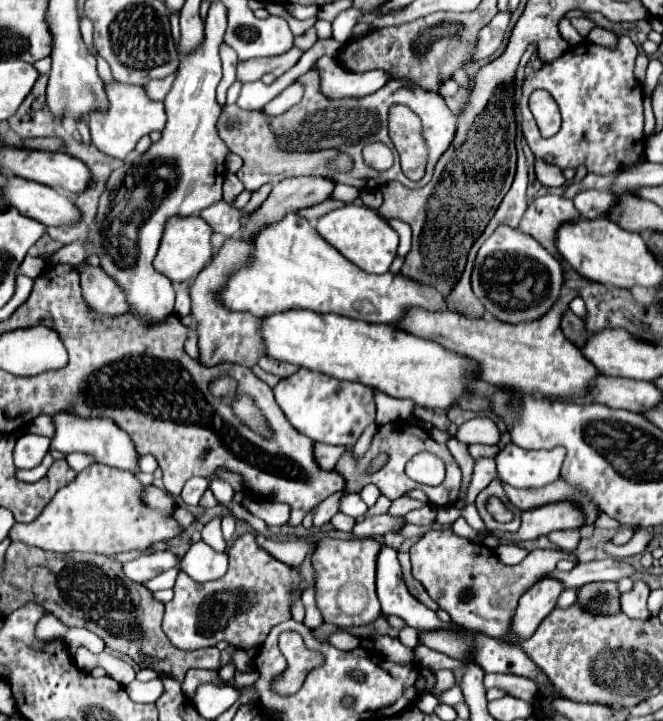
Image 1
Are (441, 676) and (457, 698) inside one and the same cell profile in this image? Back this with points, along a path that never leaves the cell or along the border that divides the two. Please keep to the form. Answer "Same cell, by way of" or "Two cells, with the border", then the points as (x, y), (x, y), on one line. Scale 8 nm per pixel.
Two cells, with the border (439, 699), (440, 695), (442, 695), (443, 692), (446, 692), (447, 690), (453, 688), (453, 686), (458, 685)

